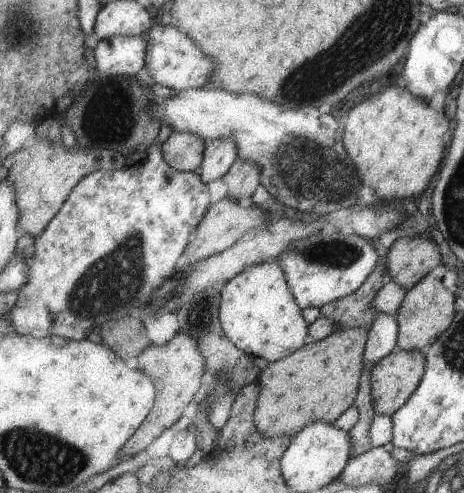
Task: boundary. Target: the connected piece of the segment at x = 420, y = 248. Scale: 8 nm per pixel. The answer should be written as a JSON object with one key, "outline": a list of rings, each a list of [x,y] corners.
{"outline":[[[414,236],[398,238],[387,256],[387,272],[393,281],[405,289],[417,286],[429,272],[441,263],[441,250],[435,244],[438,236]]]}

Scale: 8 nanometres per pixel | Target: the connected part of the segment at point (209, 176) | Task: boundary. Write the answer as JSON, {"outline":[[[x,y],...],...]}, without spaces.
{"outline":[[[229,139],[209,143],[204,150],[202,165],[195,171],[204,183],[211,184],[225,176],[237,160],[236,144]]]}

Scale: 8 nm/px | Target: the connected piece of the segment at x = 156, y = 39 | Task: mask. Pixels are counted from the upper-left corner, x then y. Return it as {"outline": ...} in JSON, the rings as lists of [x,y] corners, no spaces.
{"outline":[[[154,24],[143,36],[149,43],[146,68],[154,82],[176,92],[201,88],[217,73],[218,63],[175,24]]]}

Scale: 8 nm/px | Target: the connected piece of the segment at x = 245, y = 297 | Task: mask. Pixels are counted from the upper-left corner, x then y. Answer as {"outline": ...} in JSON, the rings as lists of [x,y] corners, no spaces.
{"outline":[[[277,260],[248,266],[235,278],[226,280],[220,293],[220,319],[224,331],[243,352],[272,363],[305,345],[310,324],[305,322],[286,272]]]}

